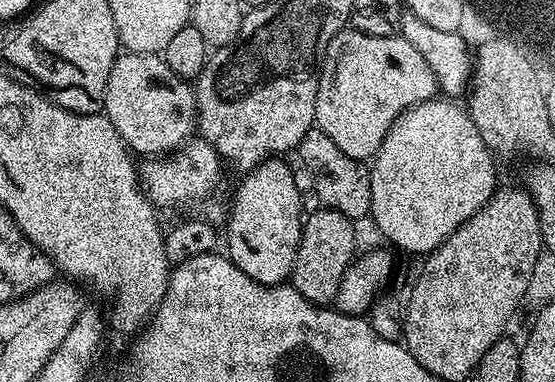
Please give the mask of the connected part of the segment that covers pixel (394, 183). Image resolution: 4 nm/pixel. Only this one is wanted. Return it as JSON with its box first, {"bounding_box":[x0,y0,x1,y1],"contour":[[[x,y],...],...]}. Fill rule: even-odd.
{"bounding_box":[368,97,499,257],"contour":[[[435,97],[408,108],[391,125],[368,167],[372,189],[369,218],[374,219],[379,233],[388,242],[419,257],[437,250],[450,234],[489,203],[499,186],[495,156],[481,139],[467,108],[454,103],[457,102],[446,97]]]}

